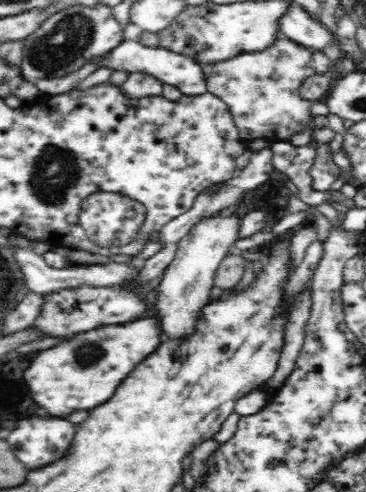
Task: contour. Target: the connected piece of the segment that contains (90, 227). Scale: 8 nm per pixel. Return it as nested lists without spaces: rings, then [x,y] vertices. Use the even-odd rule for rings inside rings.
[[[94,192],[82,200],[79,221],[92,241],[118,246],[118,244],[126,244],[126,240],[133,240],[134,232],[138,232],[138,224],[142,224],[144,212],[146,209],[142,203],[134,202],[129,196],[113,192]]]

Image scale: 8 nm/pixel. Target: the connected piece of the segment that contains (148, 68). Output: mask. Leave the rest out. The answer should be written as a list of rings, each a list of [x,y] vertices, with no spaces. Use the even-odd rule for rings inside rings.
[[[129,39],[122,41],[110,52],[106,52],[106,56],[102,54],[102,56],[94,56],[92,59],[98,60],[98,64],[104,66],[104,68],[112,68],[112,70],[118,70],[118,72],[128,72],[129,75],[138,73],[154,77],[163,84],[176,86],[183,95],[198,96],[207,91],[206,79],[203,75],[205,68],[194,62],[194,59],[172,52],[167,48],[146,46]]]

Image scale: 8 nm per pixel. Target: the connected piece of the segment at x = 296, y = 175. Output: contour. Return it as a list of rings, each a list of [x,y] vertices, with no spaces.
[[[280,141],[270,146],[273,168],[288,176],[298,188],[298,198],[311,207],[324,204],[328,200],[327,191],[312,188],[312,177],[309,173],[320,145],[308,142],[304,146],[296,147],[288,141]]]

